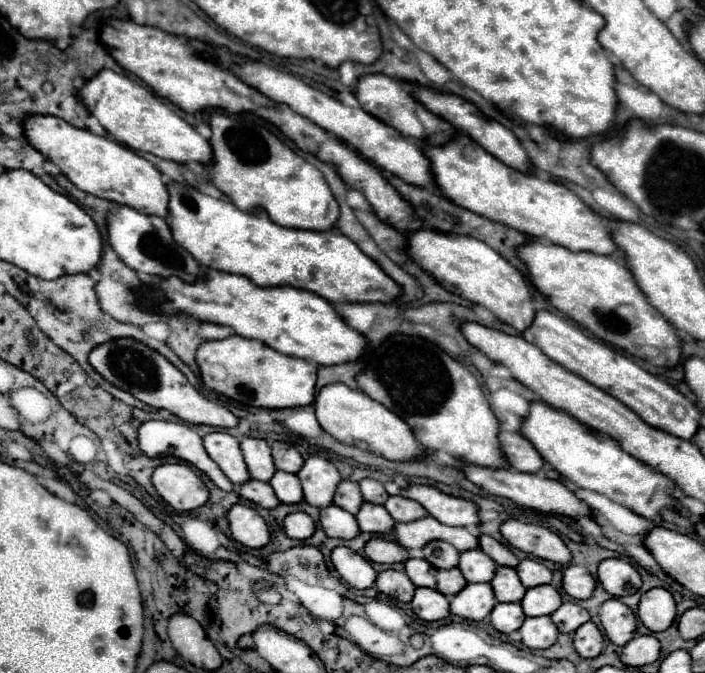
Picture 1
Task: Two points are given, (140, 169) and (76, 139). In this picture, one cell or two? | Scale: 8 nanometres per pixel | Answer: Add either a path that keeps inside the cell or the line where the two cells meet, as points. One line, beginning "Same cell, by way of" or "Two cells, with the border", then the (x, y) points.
Same cell, by way of (108, 147)

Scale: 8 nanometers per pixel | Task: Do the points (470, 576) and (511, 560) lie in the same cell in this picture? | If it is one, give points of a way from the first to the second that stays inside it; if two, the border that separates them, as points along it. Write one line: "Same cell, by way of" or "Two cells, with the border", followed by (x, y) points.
Two cells, with the border (478, 547), (485, 554), (487, 554), (487, 556), (490, 556), (498, 564), (498, 566)

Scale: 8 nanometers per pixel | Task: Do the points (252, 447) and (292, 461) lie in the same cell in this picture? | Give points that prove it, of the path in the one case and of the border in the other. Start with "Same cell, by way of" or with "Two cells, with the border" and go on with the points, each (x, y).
Two cells, with the border (270, 443), (273, 462), (275, 463), (276, 470)

